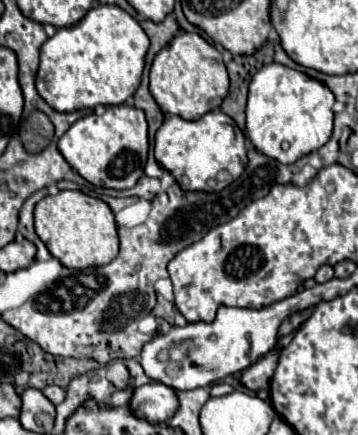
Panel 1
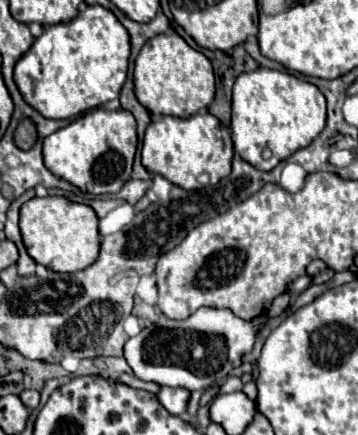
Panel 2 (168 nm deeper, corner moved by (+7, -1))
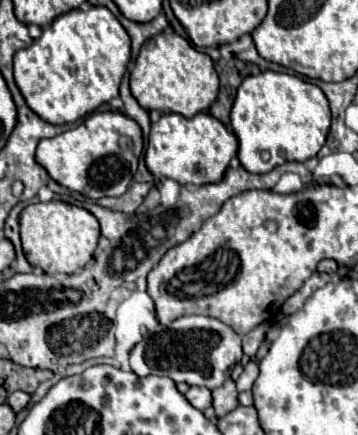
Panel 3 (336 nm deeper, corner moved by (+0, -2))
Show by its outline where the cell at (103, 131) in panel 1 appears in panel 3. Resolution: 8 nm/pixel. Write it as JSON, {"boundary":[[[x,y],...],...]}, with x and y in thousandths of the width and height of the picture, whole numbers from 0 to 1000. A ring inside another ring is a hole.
{"boundary":[[[265,255],[221,292],[204,292],[159,315],[120,320],[103,333],[98,370],[165,425],[215,439],[249,457],[332,453],[355,439],[372,398],[383,393],[383,361],[399,347],[394,297],[366,269],[316,255]],[[338,315],[360,315],[360,343],[338,343]]]}

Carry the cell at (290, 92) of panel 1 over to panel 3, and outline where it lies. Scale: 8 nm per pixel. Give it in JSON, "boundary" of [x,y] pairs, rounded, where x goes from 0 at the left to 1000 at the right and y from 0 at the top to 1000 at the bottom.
{"boundary":[[[774,163],[684,177],[645,251],[645,292],[668,324],[662,366],[696,398],[751,398],[802,370],[858,370],[902,338],[919,278],[919,232],[885,195]]]}

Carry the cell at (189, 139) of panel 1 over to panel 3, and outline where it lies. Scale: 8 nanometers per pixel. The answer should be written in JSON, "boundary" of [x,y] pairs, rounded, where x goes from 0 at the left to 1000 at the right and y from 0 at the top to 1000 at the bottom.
{"boundary":[[[466,260],[422,287],[405,379],[433,411],[478,407],[506,425],[573,425],[623,407],[640,370],[662,356],[662,338],[662,315],[584,260],[550,260],[534,274],[494,260]]]}

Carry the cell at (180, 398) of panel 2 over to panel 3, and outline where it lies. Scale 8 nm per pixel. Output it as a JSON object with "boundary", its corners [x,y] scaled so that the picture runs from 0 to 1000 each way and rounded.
{"boundary":[[[534,890],[522,903],[517,903],[517,913],[528,917],[528,926],[539,931],[539,936],[550,936],[550,940],[578,940],[578,936],[589,936],[589,926],[595,926],[595,908],[589,908],[589,899],[584,894],[567,894],[567,890]]]}

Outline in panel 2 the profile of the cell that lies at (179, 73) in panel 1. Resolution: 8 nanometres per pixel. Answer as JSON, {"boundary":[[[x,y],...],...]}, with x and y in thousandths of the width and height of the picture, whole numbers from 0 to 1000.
{"boundary":[[[447,78],[419,87],[380,133],[374,211],[385,234],[419,262],[475,262],[525,271],[598,230],[598,166],[587,138],[520,101],[497,78]]]}

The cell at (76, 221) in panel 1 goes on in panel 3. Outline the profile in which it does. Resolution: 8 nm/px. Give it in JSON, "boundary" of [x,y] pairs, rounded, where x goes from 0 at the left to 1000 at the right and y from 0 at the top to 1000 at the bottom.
{"boundary":[[[176,462],[87,467],[53,494],[53,536],[64,582],[92,614],[120,618],[131,632],[209,628],[249,605],[271,572],[277,508],[249,485]]]}

